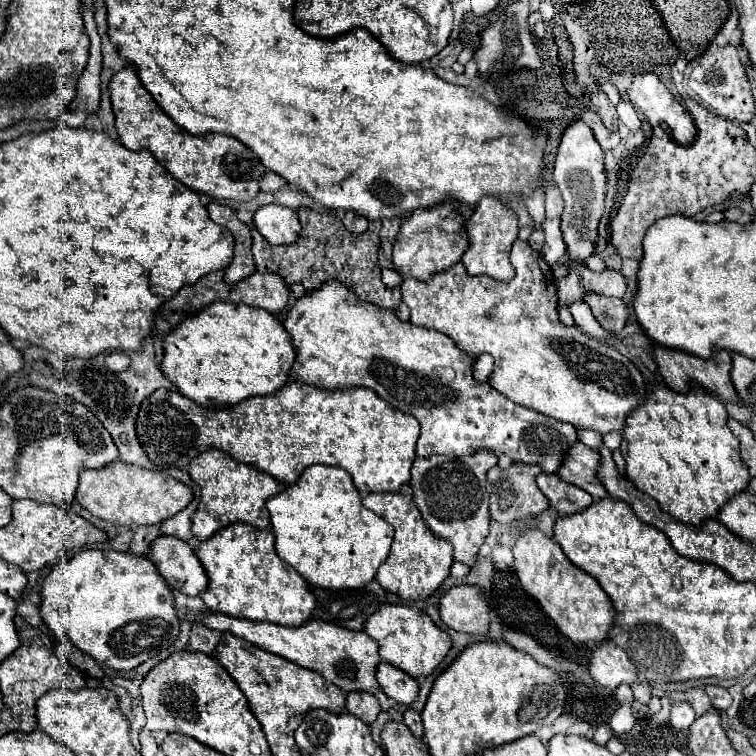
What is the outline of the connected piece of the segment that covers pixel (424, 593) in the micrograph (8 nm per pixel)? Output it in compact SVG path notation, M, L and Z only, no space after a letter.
M378 492L362 498L362 504L382 516L396 532L390 548L390 556L378 568L376 580L386 590L404 600L424 600L436 592L436 588L448 578L452 566L452 544L434 536L424 524L420 510L414 506L412 498L400 492Z

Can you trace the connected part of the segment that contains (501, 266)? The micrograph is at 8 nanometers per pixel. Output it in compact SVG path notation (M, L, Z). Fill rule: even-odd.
M484 196L478 202L472 218L468 220L466 230L468 230L468 236L470 236L470 246L462 256L462 262L464 262L466 270L472 276L488 274L496 280L512 278L514 266L510 264L508 254L510 254L512 242L518 238L518 216L512 212L512 208L506 206L504 202L492 198L492 196Z

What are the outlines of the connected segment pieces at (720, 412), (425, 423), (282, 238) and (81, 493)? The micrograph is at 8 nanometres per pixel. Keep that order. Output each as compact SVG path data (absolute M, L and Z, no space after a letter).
M650 382L646 400L626 416L620 444L620 452L626 460L626 478L644 494L650 494L664 512L686 524L704 522L706 518L716 516L728 498L748 488L750 480L748 470L744 470L744 464L740 462L738 442L726 426L728 416L724 404L696 382L690 386L690 392L674 392L664 384Z
M338 278L324 280L320 288L310 290L298 298L284 318L284 328L296 348L296 360L290 368L290 378L320 388L372 388L388 404L406 414L414 414L414 418L420 422L422 432L416 446L418 456L444 454L460 458L488 448L498 456L506 454L514 462L540 464L544 472L554 472L558 470L558 462L564 458L566 448L578 440L574 426L548 418L532 408L514 404L510 398L504 398L504 394L492 390L488 382L478 384L472 378L474 358L464 358L464 354L456 350L456 344L446 334L402 322L394 310L384 310L376 304L362 302Z
M268 204L256 210L252 226L270 242L270 244L292 244L300 236L298 214L280 204Z
M114 460L98 470L82 470L80 484L76 490L76 502L92 512L94 516L120 524L120 526L142 526L142 524L160 524L174 514L178 514L192 500L192 490L182 482L174 480L168 474L160 474L142 466L124 464Z

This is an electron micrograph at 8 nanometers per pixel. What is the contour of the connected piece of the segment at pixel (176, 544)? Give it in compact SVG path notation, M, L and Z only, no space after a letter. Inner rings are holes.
M160 534L152 540L148 558L174 590L188 596L198 596L206 590L208 578L194 550L184 540Z

